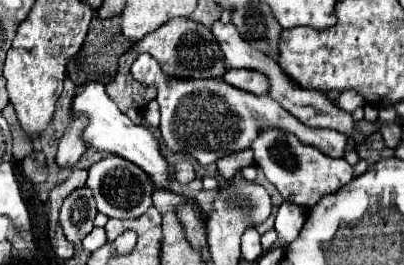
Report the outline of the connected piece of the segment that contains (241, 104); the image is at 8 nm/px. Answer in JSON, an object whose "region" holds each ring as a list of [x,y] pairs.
{"region":[[[141,55],[131,65],[131,75],[141,85],[153,85],[157,89],[157,103],[161,111],[161,137],[171,153],[187,153],[201,165],[217,163],[229,153],[239,153],[249,149],[253,141],[265,129],[281,129],[283,133],[293,133],[305,145],[321,149],[329,157],[343,157],[347,135],[335,129],[313,129],[301,125],[291,113],[285,113],[277,101],[269,95],[251,95],[243,89],[227,85],[223,79],[175,79],[165,77],[157,61],[149,55]]]}

